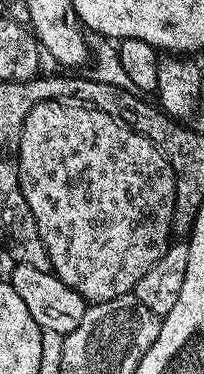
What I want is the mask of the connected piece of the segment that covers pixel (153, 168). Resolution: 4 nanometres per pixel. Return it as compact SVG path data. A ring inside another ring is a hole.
M48 101L37 105L25 117L25 125L21 129L21 141L19 142L19 184L21 193L31 210L33 221L37 225L37 233L47 250L47 256L51 262L51 271L69 289L73 289L81 298L91 303L104 303L110 299L116 299L122 295L130 295L134 292L137 281L161 261L161 257L167 252L173 239L173 224L175 221L175 174L169 165L169 161L163 152L150 143L145 136L134 131L132 127L126 127L118 119L109 117L109 113L98 111L92 107L81 107L78 103L70 101Z

